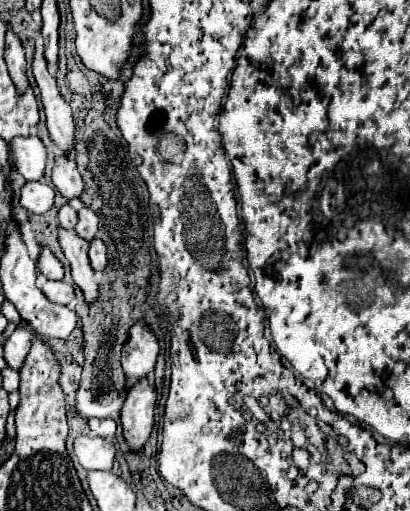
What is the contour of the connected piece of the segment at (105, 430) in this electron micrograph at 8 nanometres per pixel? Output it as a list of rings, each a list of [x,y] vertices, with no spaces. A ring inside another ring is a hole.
[[[88,419],[90,431],[98,437],[114,437],[116,423],[112,419]]]

